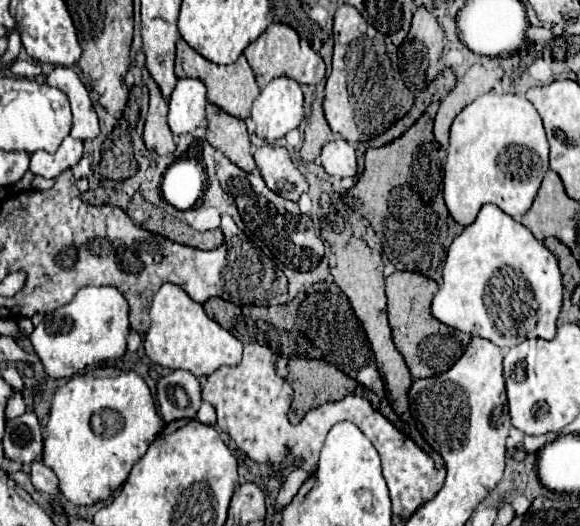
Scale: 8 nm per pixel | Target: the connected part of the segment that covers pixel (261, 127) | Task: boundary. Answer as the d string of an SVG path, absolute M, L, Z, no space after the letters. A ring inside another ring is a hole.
M292 78L272 80L262 94L256 98L252 108L252 120L256 122L256 136L274 144L284 138L290 130L298 128L304 110L302 110L302 90L300 84Z

